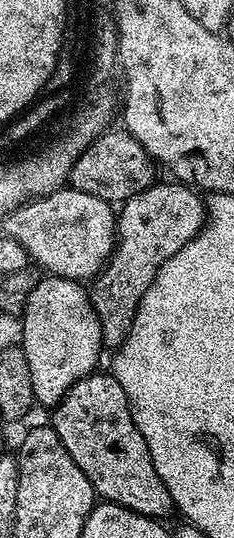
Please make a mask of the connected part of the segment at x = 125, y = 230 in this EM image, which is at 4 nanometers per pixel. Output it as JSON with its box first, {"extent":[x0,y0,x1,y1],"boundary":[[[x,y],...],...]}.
{"extent":[89,183,205,347],"boundary":[[[156,183],[145,191],[133,195],[129,200],[122,202],[117,213],[117,240],[115,249],[111,253],[111,260],[104,265],[98,277],[94,278],[89,289],[91,306],[99,317],[103,328],[103,344],[107,347],[118,347],[123,344],[127,330],[131,327],[131,318],[135,315],[135,308],[143,298],[151,281],[159,273],[159,268],[166,263],[182,245],[189,244],[205,224],[205,205],[198,199],[199,196],[192,188],[181,183],[162,185]]]}

